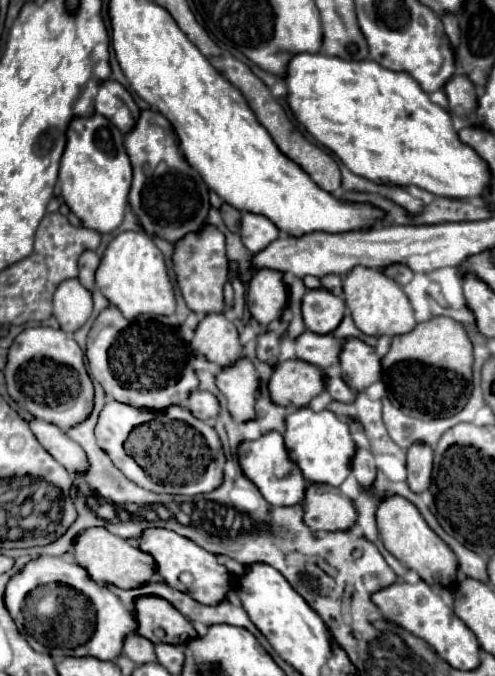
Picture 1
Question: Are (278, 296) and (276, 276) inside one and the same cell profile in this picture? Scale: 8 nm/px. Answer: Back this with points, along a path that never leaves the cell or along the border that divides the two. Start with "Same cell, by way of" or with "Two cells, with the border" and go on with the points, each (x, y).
Same cell, by way of (272, 286)

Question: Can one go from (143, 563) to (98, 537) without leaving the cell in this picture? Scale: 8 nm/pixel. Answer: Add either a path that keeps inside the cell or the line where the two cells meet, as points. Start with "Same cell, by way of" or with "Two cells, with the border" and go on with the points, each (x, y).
Same cell, by way of (120, 558)

